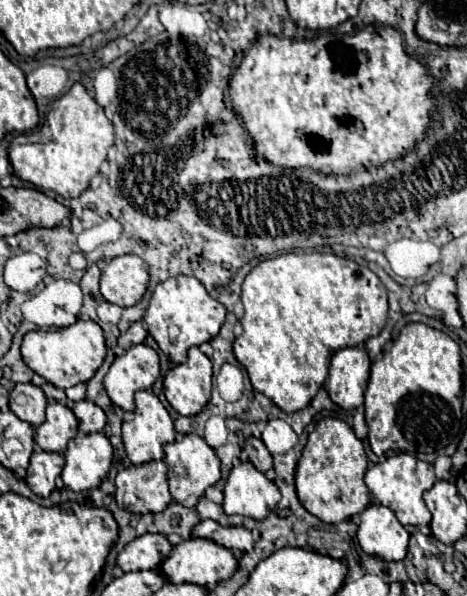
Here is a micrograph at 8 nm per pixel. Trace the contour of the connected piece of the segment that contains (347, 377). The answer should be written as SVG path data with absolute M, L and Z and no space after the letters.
M346 347L334 353L326 391L342 409L356 409L364 403L364 391L370 377L370 359L362 347Z

